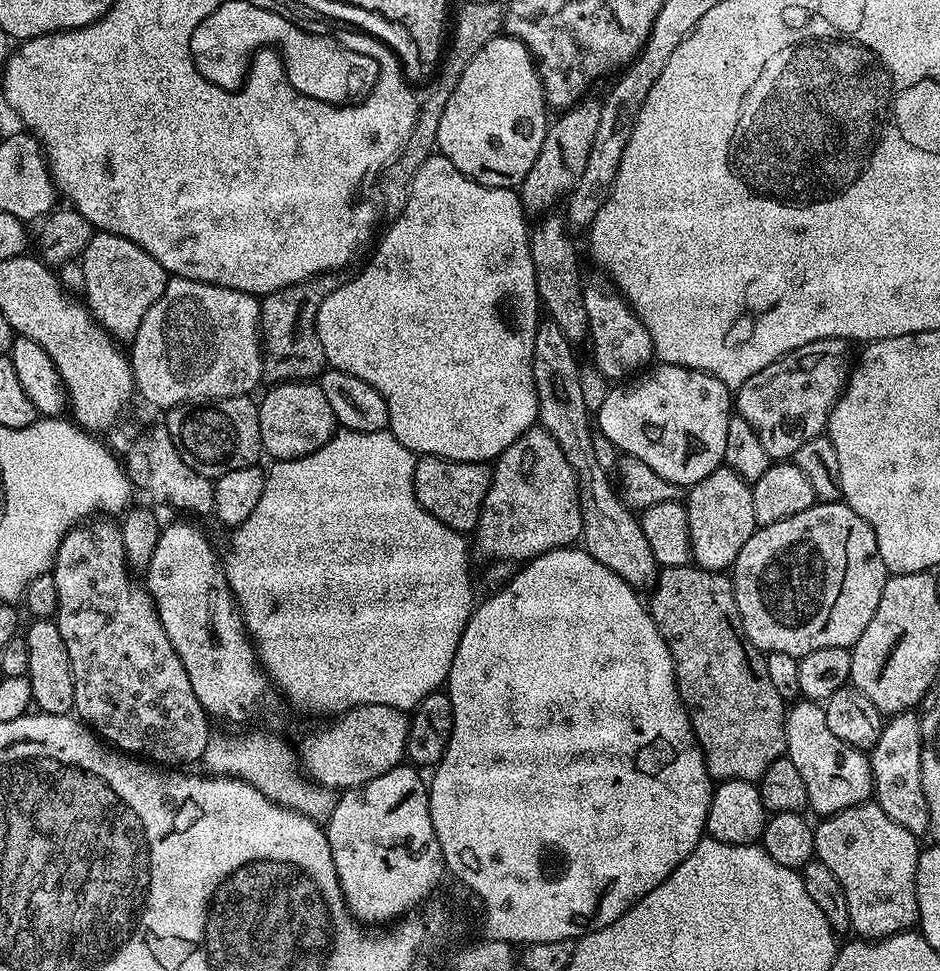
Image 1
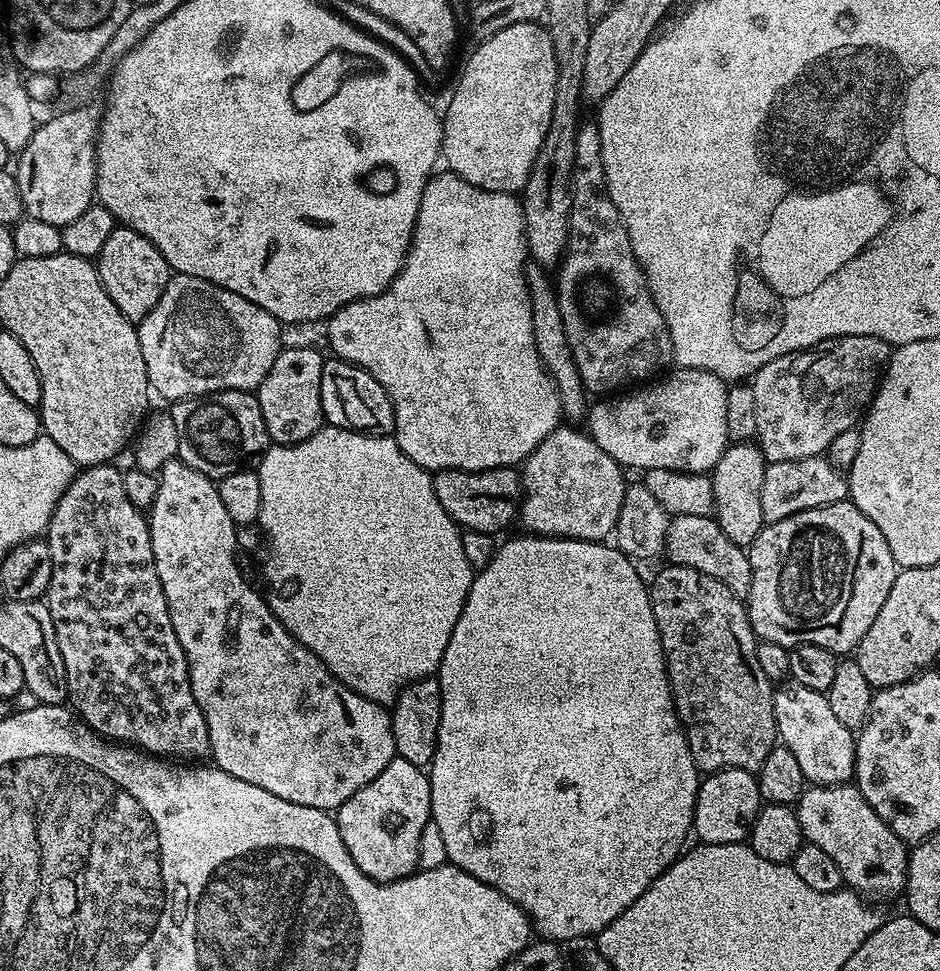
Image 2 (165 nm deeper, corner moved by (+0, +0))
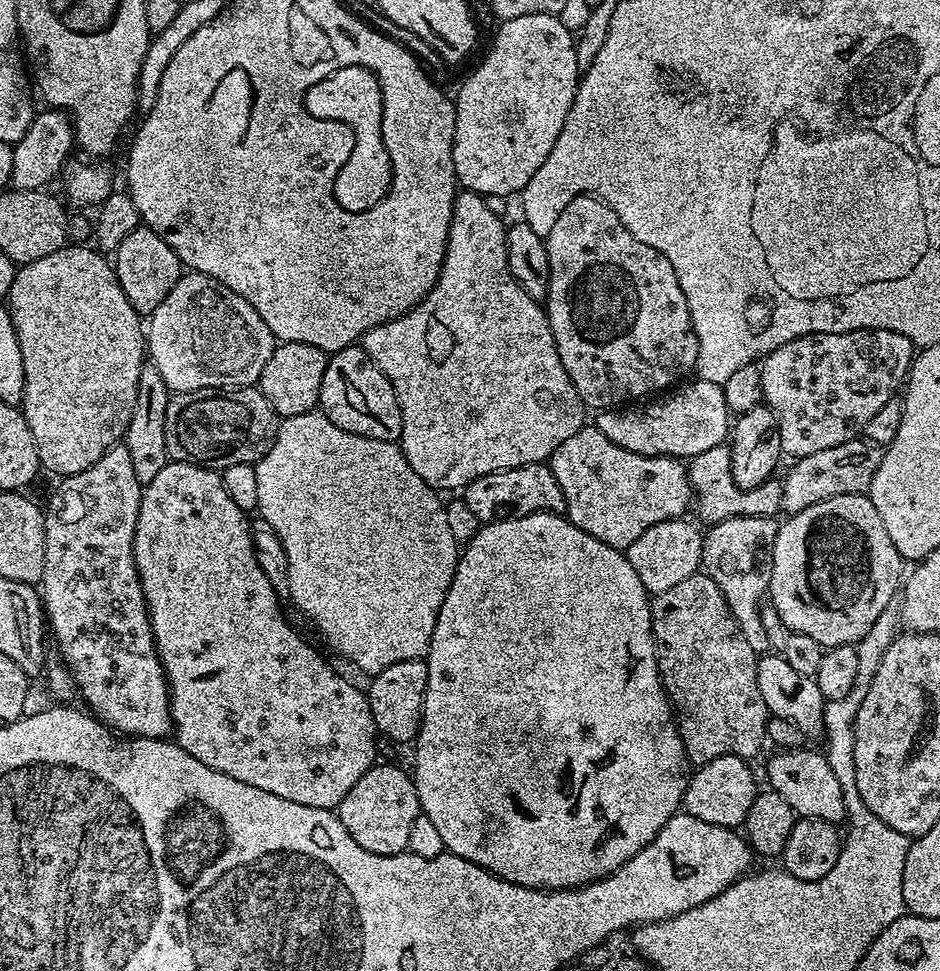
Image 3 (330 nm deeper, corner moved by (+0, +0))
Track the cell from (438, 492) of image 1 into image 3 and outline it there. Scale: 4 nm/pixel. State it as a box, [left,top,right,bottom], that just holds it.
[462,463,566,522]

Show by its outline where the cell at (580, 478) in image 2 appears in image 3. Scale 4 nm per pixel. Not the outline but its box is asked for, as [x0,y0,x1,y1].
[550,426,693,550]

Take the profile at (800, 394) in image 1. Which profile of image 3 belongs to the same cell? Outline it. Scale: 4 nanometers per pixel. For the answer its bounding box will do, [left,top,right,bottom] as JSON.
[759,330,914,458]

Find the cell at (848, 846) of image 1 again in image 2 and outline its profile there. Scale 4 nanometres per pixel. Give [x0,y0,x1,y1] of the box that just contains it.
[794,783,909,901]

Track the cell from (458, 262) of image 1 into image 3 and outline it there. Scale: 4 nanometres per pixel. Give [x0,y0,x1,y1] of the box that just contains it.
[362,190,586,490]

